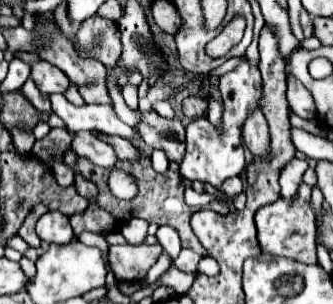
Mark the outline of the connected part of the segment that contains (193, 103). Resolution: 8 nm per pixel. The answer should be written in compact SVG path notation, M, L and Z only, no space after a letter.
M192 96L182 102L182 110L184 110L186 118L198 118L198 116L202 116L206 112L206 106L208 104L202 98L192 98Z

